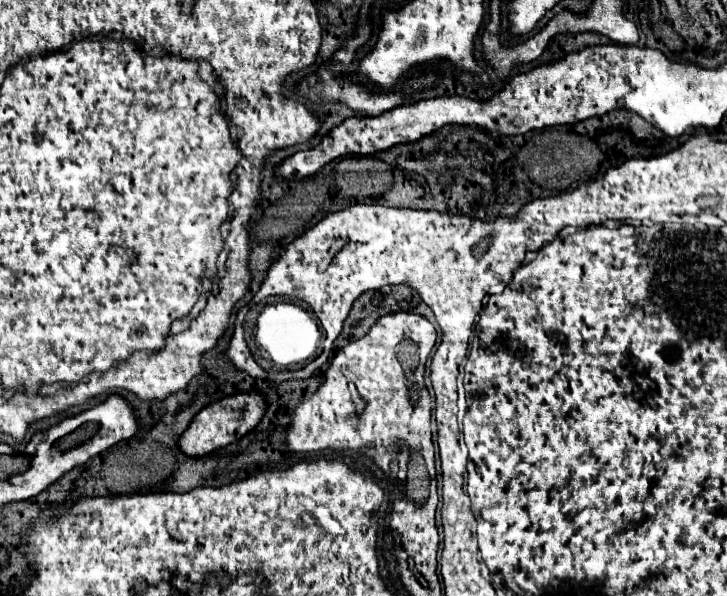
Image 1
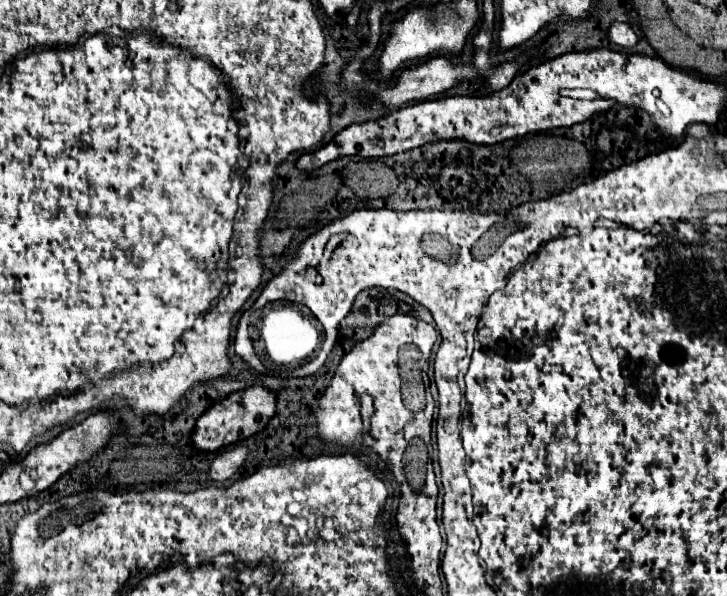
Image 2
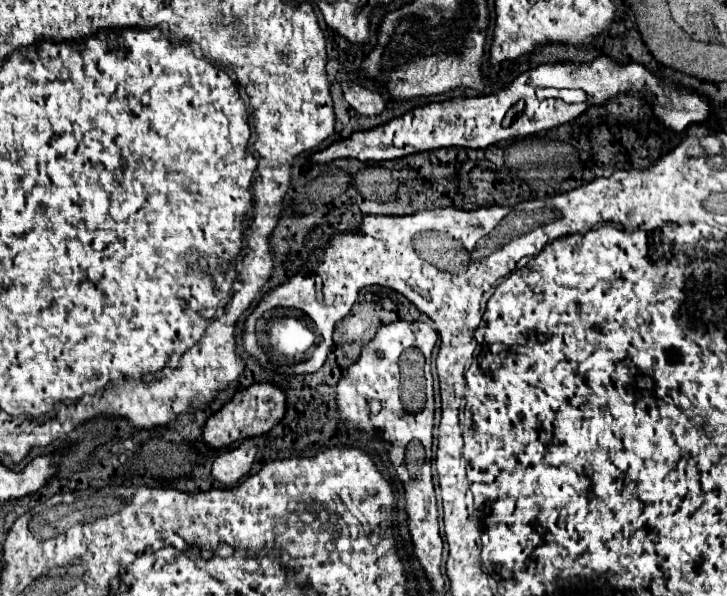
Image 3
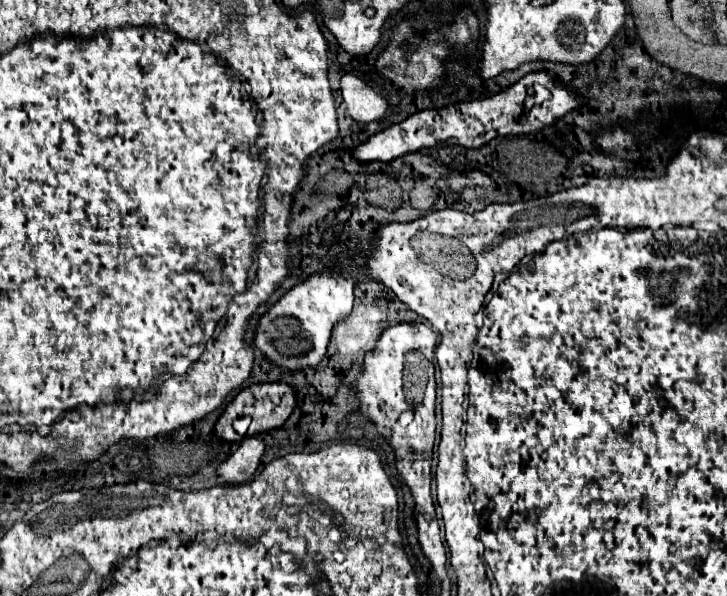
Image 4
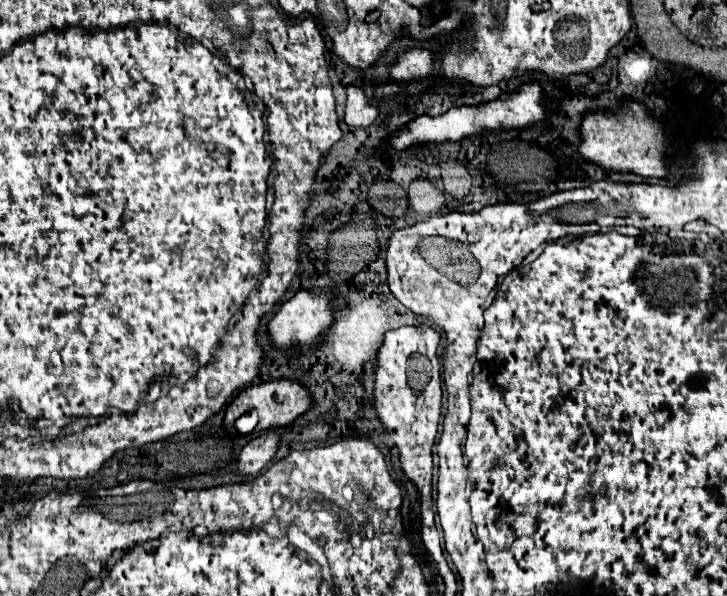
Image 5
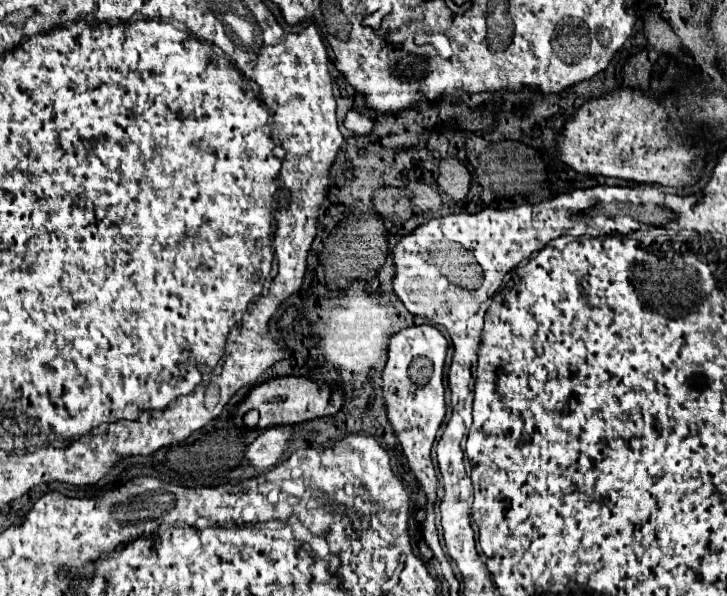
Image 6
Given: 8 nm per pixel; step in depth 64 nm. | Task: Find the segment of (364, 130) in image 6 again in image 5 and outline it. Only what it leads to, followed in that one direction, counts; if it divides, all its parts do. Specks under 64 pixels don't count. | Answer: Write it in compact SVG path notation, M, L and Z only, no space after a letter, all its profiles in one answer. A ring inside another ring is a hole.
M348 86L346 94L348 94L348 102L346 102L344 122L350 128L368 128L370 124L374 124L374 120L378 116L378 108L372 102L368 102L362 88Z

